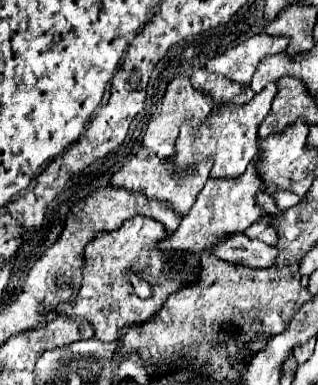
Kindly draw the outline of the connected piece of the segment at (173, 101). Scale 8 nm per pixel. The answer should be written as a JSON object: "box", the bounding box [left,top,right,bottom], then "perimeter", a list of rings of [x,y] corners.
{"box":[144,76,212,158],"perimeter":[[[184,76],[174,78],[166,88],[166,94],[162,98],[158,114],[148,124],[148,130],[146,130],[146,136],[144,136],[144,146],[154,150],[160,158],[174,156],[174,144],[176,144],[176,138],[178,138],[180,124],[188,118],[192,118],[194,122],[202,122],[210,114],[210,110],[212,110],[212,96],[196,90],[192,86],[190,78],[184,78]]]}

